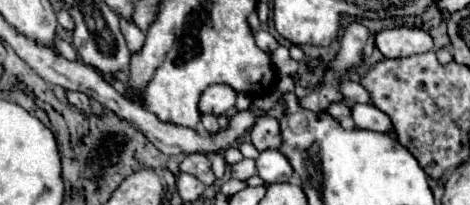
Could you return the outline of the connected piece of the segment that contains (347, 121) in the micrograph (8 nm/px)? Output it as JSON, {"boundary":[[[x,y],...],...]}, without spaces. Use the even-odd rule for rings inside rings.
{"boundary":[[[332,102],[330,104],[330,108],[328,108],[328,112],[334,116],[334,118],[338,118],[340,122],[342,122],[342,126],[346,126],[346,128],[350,128],[350,126],[354,126],[354,122],[352,122],[352,118],[350,118],[350,108],[348,108],[348,102]]]}

